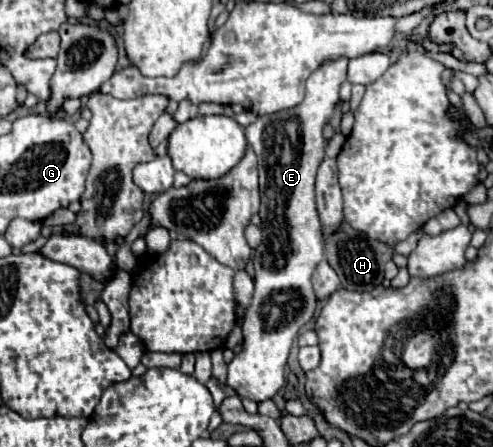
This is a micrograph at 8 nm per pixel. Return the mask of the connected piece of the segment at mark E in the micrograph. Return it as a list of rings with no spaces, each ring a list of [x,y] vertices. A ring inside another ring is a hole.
[[[346,57],[324,61],[308,77],[306,97],[300,105],[262,115],[256,123],[246,127],[246,139],[258,155],[262,193],[260,227],[264,239],[252,259],[256,291],[244,319],[242,351],[230,361],[226,383],[234,387],[238,397],[248,397],[256,403],[272,399],[284,385],[284,369],[292,341],[316,311],[316,295],[310,277],[324,259],[324,239],[316,211],[314,181],[324,157],[322,129],[340,101],[338,91],[340,83],[346,81],[346,67]]]

